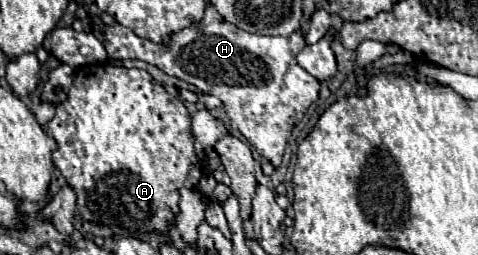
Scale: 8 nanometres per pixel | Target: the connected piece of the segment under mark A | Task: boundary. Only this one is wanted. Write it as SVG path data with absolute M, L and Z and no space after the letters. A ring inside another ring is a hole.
M93 64L75 74L67 100L57 106L47 130L57 140L53 162L77 194L77 212L83 220L99 226L119 226L125 232L169 234L169 226L179 216L179 190L197 188L203 170L193 148L191 118L183 100L171 96L149 72L139 68Z

